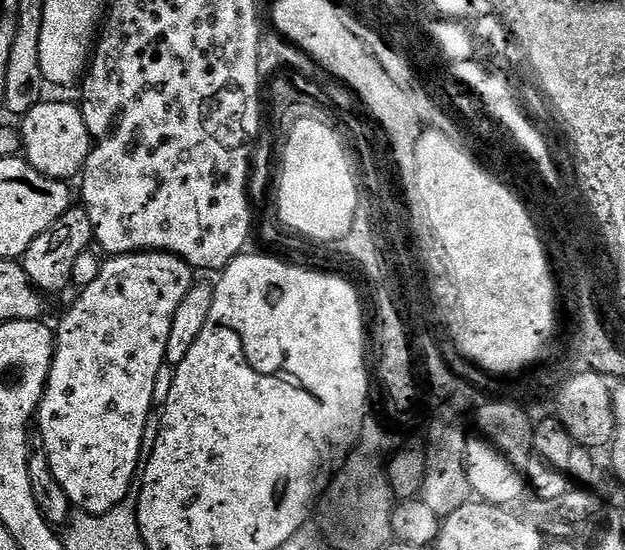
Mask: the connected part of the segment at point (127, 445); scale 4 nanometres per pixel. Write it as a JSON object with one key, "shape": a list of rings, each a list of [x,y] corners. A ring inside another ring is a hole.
{"shape":[[[131,252],[125,256],[105,259],[100,265],[98,278],[94,278],[94,282],[90,282],[90,286],[79,289],[77,296],[80,297],[65,310],[60,325],[55,325],[52,365],[50,366],[48,381],[44,387],[44,397],[41,398],[38,409],[41,440],[39,440],[39,443],[42,445],[45,454],[48,455],[50,470],[54,474],[54,478],[58,478],[58,486],[62,486],[62,490],[66,490],[68,501],[72,503],[73,509],[87,512],[90,516],[101,516],[129,499],[128,491],[131,488],[133,491],[134,481],[137,479],[138,469],[142,464],[140,447],[145,447],[146,444],[144,439],[146,422],[153,415],[154,380],[158,375],[159,368],[166,364],[164,355],[166,354],[166,341],[170,339],[170,322],[174,322],[178,302],[182,302],[182,298],[186,298],[186,294],[192,289],[194,283],[192,276],[194,276],[194,269],[182,258],[178,258],[169,252]]]}

